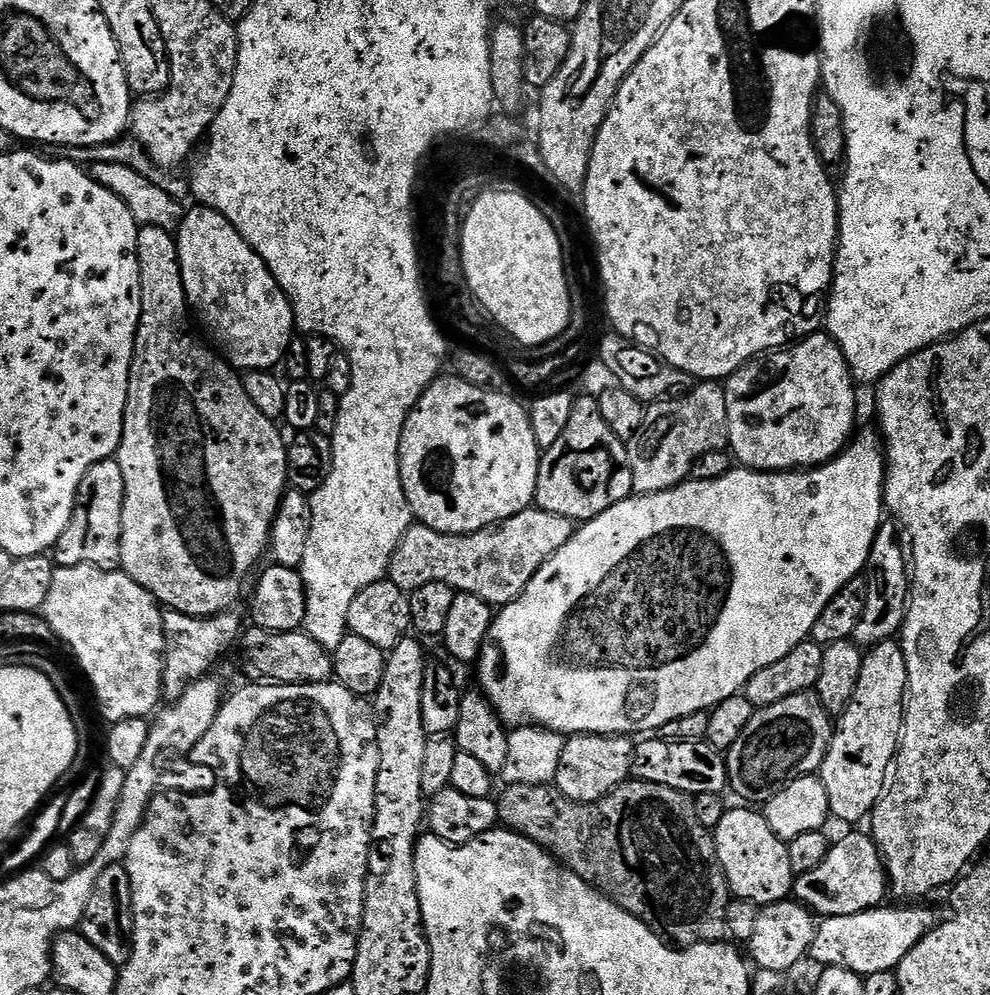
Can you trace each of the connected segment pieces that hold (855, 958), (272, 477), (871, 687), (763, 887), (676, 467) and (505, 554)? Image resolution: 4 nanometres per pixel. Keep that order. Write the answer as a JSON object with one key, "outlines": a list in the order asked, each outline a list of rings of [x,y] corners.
{"outlines":[[[[881,905],[871,908],[862,914],[846,914],[845,916],[825,916],[816,925],[814,942],[808,948],[808,956],[816,959],[820,966],[829,968],[849,968],[854,975],[866,977],[882,971],[895,971],[902,958],[934,928],[938,922],[937,916],[928,908],[920,906],[890,906]]],[[[141,227],[138,234],[138,266],[140,267],[142,310],[132,355],[124,429],[120,439],[120,448],[114,457],[122,466],[122,482],[126,482],[126,494],[122,506],[120,568],[130,578],[134,578],[134,582],[138,582],[138,586],[145,588],[156,599],[157,604],[165,609],[201,618],[219,616],[232,610],[228,608],[234,607],[239,602],[248,575],[252,571],[254,571],[253,573],[257,571],[256,563],[269,551],[272,539],[272,519],[276,516],[280,499],[289,487],[288,444],[286,436],[284,440],[283,434],[280,433],[281,425],[262,414],[262,411],[258,410],[257,406],[251,402],[237,369],[233,368],[223,355],[217,354],[207,343],[204,345],[196,337],[196,332],[192,329],[193,321],[190,319],[188,295],[184,292],[175,235],[171,231],[158,227]]],[[[899,639],[883,640],[880,644],[864,652],[862,670],[858,674],[858,686],[844,712],[839,713],[834,724],[832,741],[828,752],[820,763],[820,781],[826,786],[828,811],[833,817],[845,820],[848,826],[856,826],[859,820],[867,821],[873,808],[886,791],[886,781],[896,759],[896,750],[900,747],[900,731],[904,725],[904,706],[908,695],[908,671],[906,658],[900,648]]],[[[748,806],[729,807],[722,822],[714,829],[716,857],[728,880],[733,897],[763,906],[789,899],[794,888],[794,873],[788,857],[788,846],[778,839],[759,811]]],[[[700,382],[692,391],[647,405],[642,430],[627,441],[636,494],[664,492],[689,479],[694,462],[707,452],[728,448],[728,415],[724,389],[716,382]]],[[[530,507],[525,512],[514,514],[505,520],[499,520],[496,524],[486,526],[477,532],[468,532],[464,536],[455,536],[449,532],[439,532],[433,528],[416,522],[409,528],[400,544],[394,550],[392,559],[388,561],[387,579],[392,581],[402,591],[409,594],[417,592],[426,582],[446,582],[446,586],[455,588],[457,593],[465,592],[482,598],[493,606],[503,606],[516,600],[522,590],[538,574],[538,570],[548,559],[572,537],[574,521],[570,518],[562,518],[558,514],[550,514],[538,507]]]]}

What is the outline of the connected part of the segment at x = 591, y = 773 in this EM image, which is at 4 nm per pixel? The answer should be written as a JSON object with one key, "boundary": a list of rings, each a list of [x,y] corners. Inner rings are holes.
{"boundary":[[[572,734],[564,741],[562,758],[558,762],[558,770],[554,787],[566,798],[583,804],[600,803],[625,780],[629,779],[632,770],[632,754],[634,744],[627,735],[594,736],[591,734]]]}

